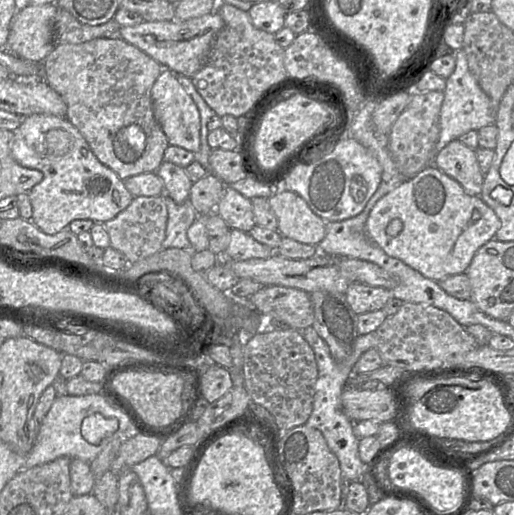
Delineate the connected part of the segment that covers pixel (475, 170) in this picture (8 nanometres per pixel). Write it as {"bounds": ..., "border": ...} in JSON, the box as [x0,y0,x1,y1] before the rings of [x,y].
{"bounds":[433,140,484,196],"border":[[[453,140],[436,153],[433,165],[457,181],[467,194],[480,196],[484,174],[476,158],[476,149]]]}

